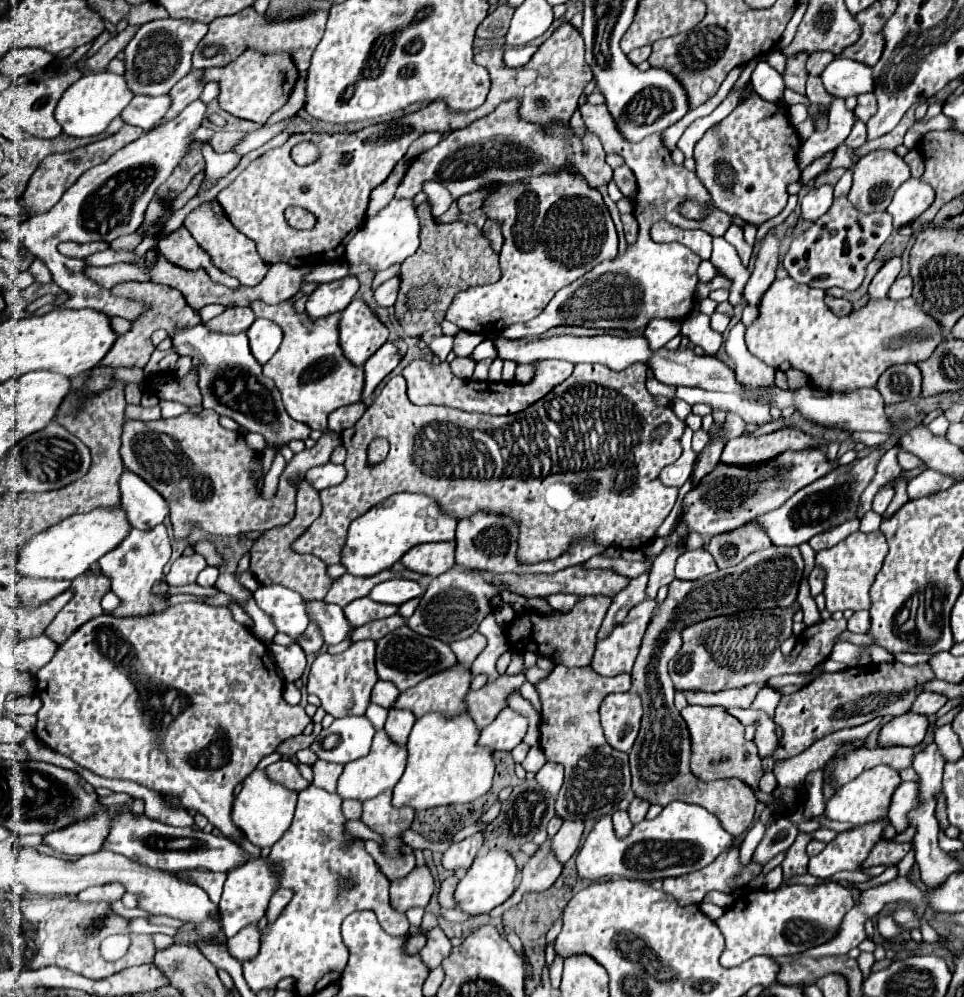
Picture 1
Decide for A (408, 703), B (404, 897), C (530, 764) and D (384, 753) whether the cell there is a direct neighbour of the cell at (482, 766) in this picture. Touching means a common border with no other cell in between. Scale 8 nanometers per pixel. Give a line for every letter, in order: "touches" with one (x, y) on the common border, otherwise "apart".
A: touches (441, 715)
B: apart
C: apart
D: touches (404, 768)

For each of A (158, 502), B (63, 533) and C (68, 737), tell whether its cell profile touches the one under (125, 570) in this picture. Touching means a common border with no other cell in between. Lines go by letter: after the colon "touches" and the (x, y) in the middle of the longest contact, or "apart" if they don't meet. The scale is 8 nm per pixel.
A: touches (146, 528)
B: touches (113, 548)
C: touches (140, 615)

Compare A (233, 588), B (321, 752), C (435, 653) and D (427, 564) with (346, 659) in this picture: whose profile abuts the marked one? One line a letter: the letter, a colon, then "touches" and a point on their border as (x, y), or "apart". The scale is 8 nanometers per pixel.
A: apart
B: touches (350, 715)
C: touches (375, 661)
D: apart

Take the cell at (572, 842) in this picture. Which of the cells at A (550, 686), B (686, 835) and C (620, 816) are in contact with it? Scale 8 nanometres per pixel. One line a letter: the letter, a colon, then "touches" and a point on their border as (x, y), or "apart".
A: touches (574, 819)
B: touches (577, 849)
C: apart

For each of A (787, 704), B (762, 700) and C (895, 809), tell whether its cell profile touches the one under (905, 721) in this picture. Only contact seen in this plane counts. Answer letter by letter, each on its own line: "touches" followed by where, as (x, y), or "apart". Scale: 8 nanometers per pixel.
A: touches (900, 714)
B: apart
C: apart

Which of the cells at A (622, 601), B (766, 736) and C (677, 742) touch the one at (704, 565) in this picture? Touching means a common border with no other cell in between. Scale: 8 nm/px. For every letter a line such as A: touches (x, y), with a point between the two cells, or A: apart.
A: apart
B: apart
C: touches (696, 578)

